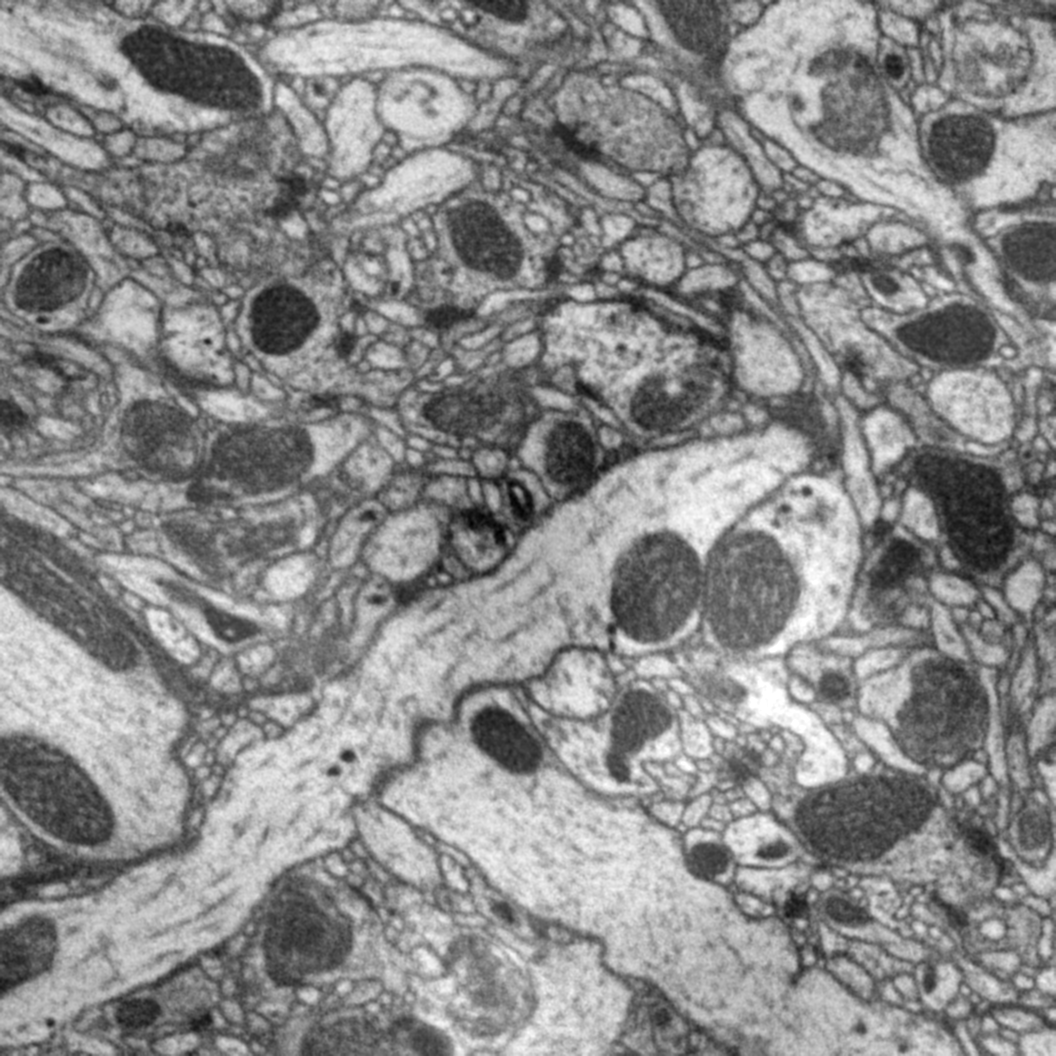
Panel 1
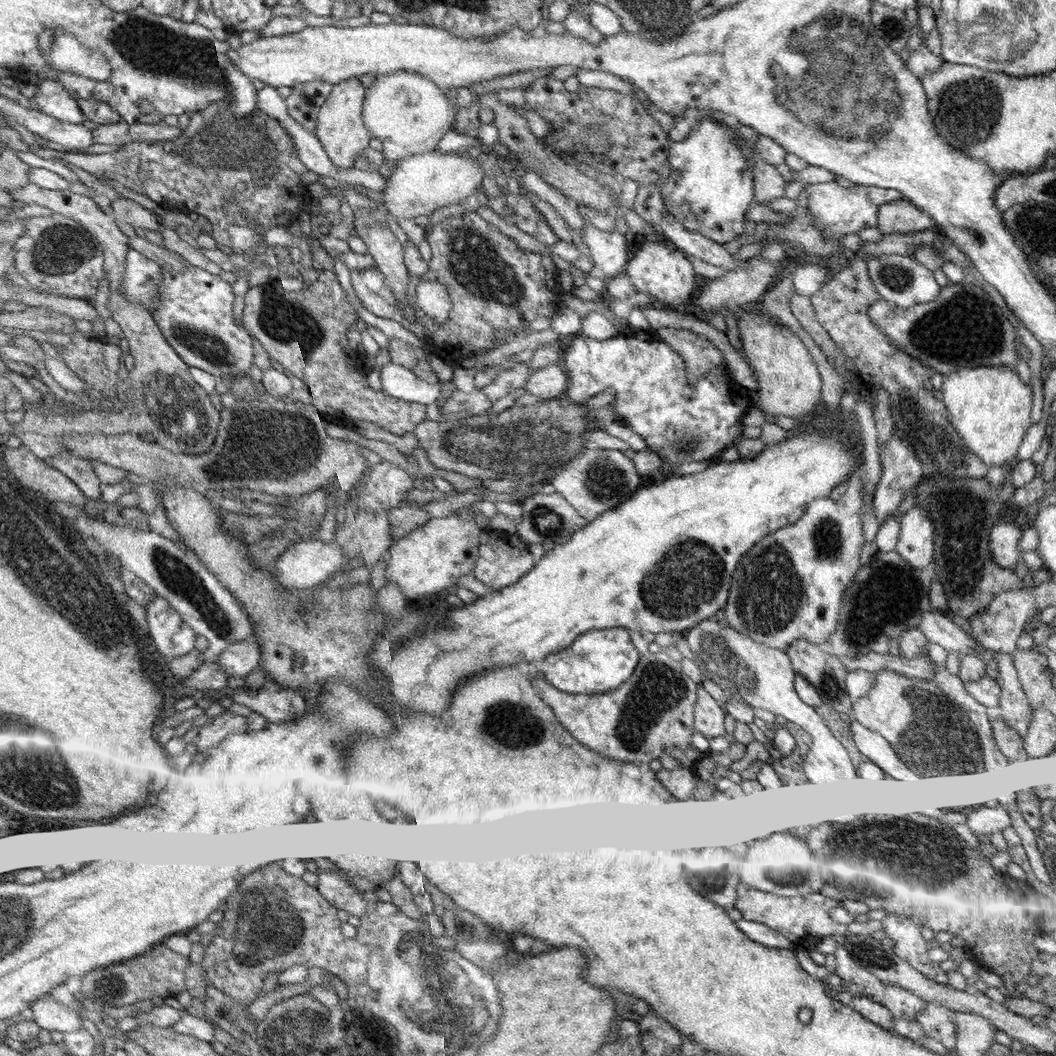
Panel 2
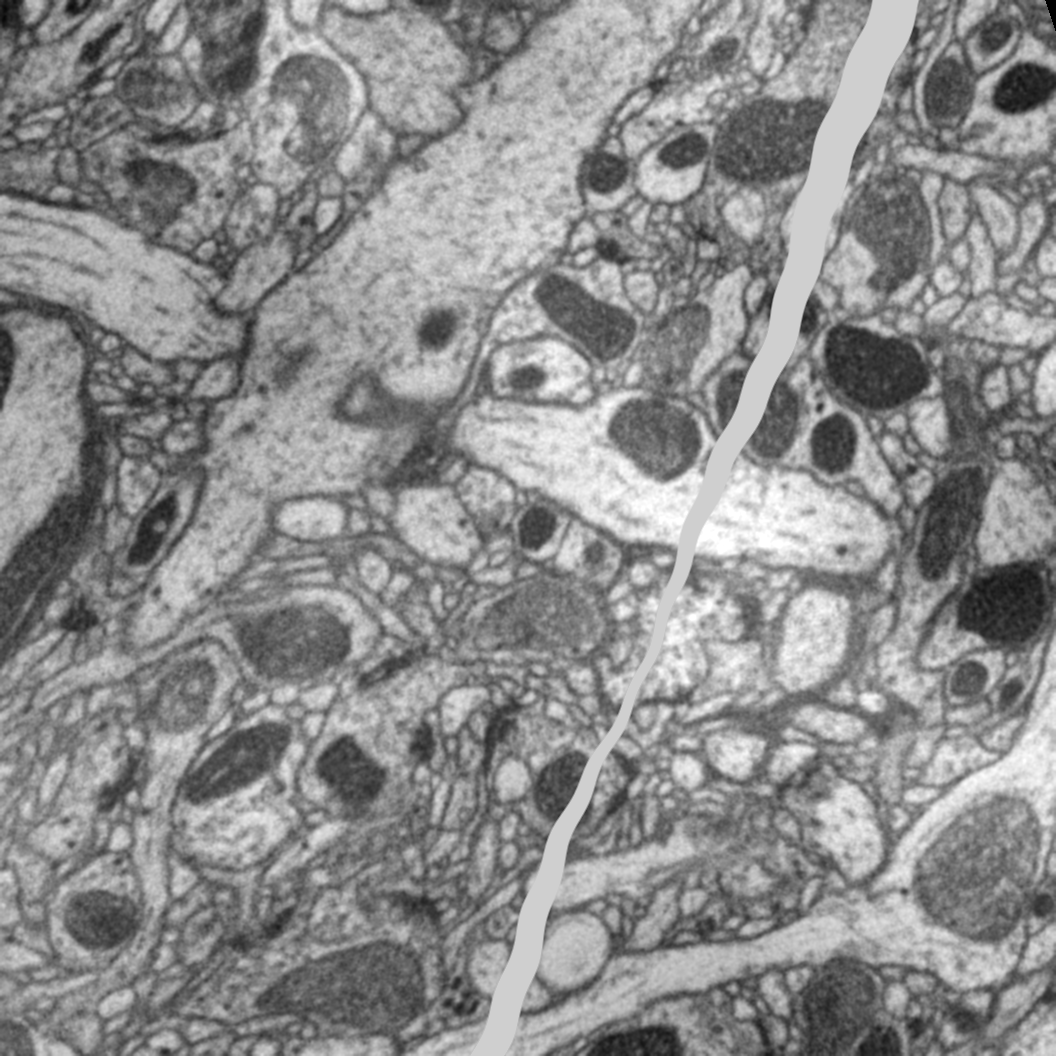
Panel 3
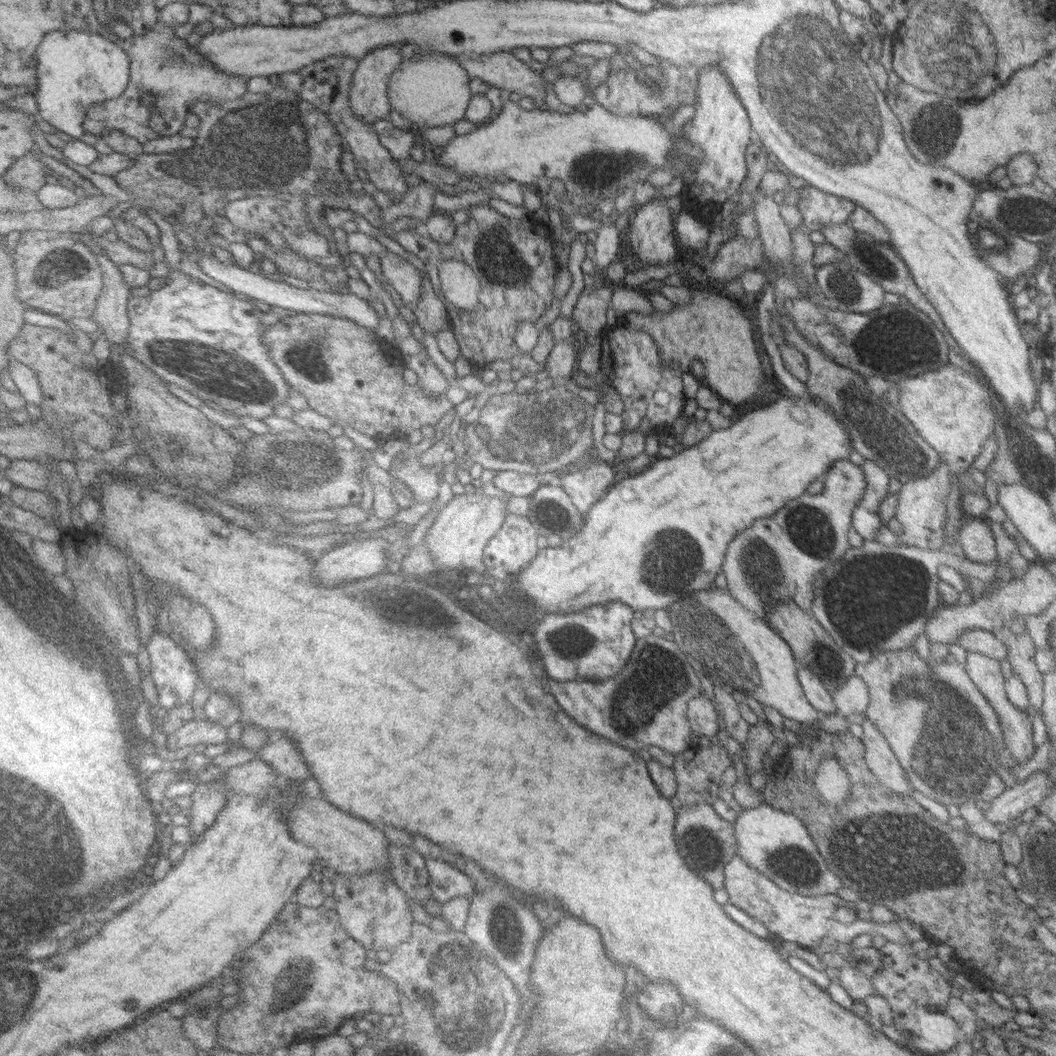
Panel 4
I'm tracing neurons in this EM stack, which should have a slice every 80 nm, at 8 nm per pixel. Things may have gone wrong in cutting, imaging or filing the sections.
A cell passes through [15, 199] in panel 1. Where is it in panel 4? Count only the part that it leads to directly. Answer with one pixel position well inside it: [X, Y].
[27, 174]

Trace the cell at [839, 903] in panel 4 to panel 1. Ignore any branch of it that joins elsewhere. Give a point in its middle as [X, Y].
[783, 887]

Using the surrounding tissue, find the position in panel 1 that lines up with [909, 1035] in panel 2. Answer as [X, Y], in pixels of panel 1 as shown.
[878, 991]

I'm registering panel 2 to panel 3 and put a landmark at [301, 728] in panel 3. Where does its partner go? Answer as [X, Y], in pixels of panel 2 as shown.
[257, 362]

